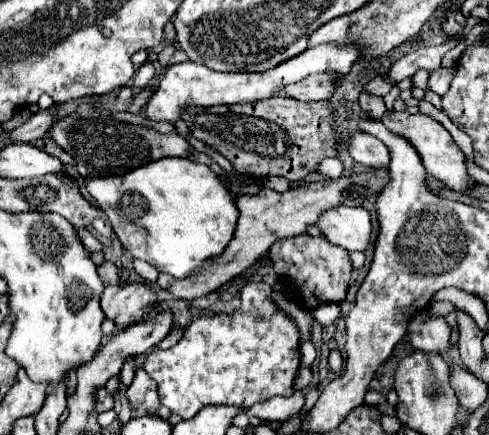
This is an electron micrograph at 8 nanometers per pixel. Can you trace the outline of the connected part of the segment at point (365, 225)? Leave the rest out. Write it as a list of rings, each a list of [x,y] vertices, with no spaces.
[[[336,206],[326,210],[320,214],[316,226],[328,242],[346,250],[366,250],[370,242],[370,214],[362,206]]]

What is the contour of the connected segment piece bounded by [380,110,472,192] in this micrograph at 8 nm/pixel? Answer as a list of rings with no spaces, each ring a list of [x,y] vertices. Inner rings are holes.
[[[388,110],[380,122],[384,126],[388,126],[388,130],[394,130],[396,134],[400,134],[402,138],[408,138],[408,142],[412,142],[412,148],[420,154],[420,158],[424,162],[426,174],[440,180],[446,188],[450,188],[454,192],[466,192],[472,186],[468,172],[466,172],[466,156],[462,154],[458,144],[452,140],[450,132],[442,124],[438,124],[434,118],[430,118],[428,114],[422,114],[422,112],[410,114],[410,112]]]

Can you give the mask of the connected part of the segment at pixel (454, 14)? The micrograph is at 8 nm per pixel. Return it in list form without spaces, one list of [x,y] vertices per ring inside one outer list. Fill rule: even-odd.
[[[450,10],[446,12],[446,20],[442,22],[442,30],[448,34],[448,36],[458,36],[460,32],[464,32],[464,24],[466,24],[466,18],[460,10]]]

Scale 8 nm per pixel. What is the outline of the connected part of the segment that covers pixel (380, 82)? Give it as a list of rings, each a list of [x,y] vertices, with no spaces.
[[[382,74],[382,76],[376,76],[374,80],[370,80],[364,86],[364,90],[370,94],[376,94],[376,96],[386,96],[392,90],[392,82],[388,82],[388,78],[384,78],[384,74]]]

